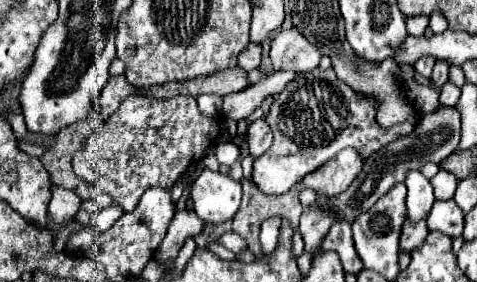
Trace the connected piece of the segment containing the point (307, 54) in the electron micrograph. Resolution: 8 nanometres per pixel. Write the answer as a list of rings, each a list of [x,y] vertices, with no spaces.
[[[296,28],[276,34],[270,46],[270,60],[274,70],[306,72],[320,64],[322,52],[312,46]]]

